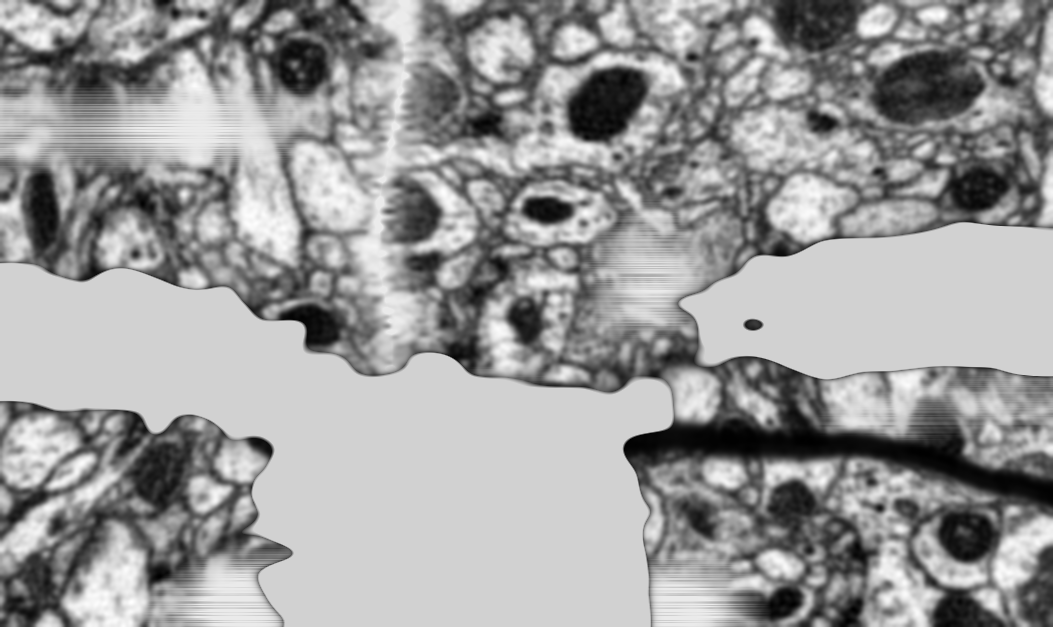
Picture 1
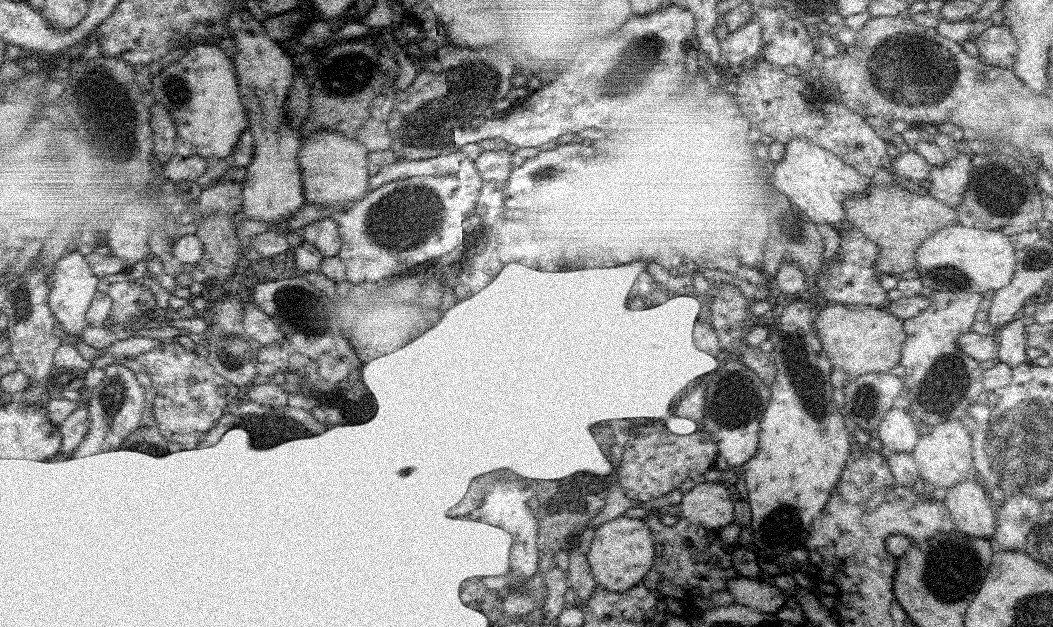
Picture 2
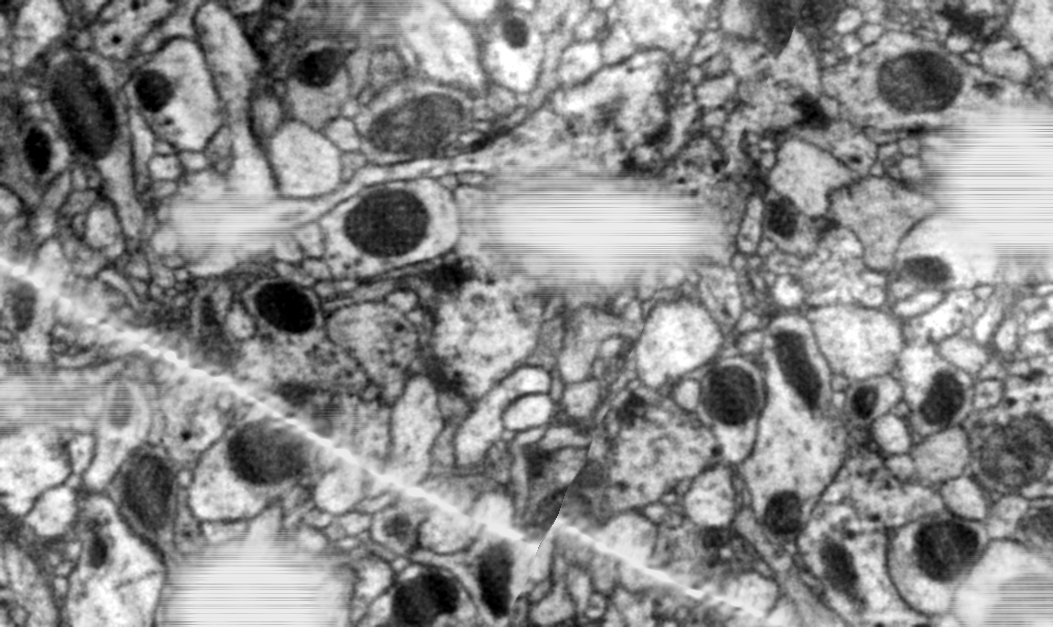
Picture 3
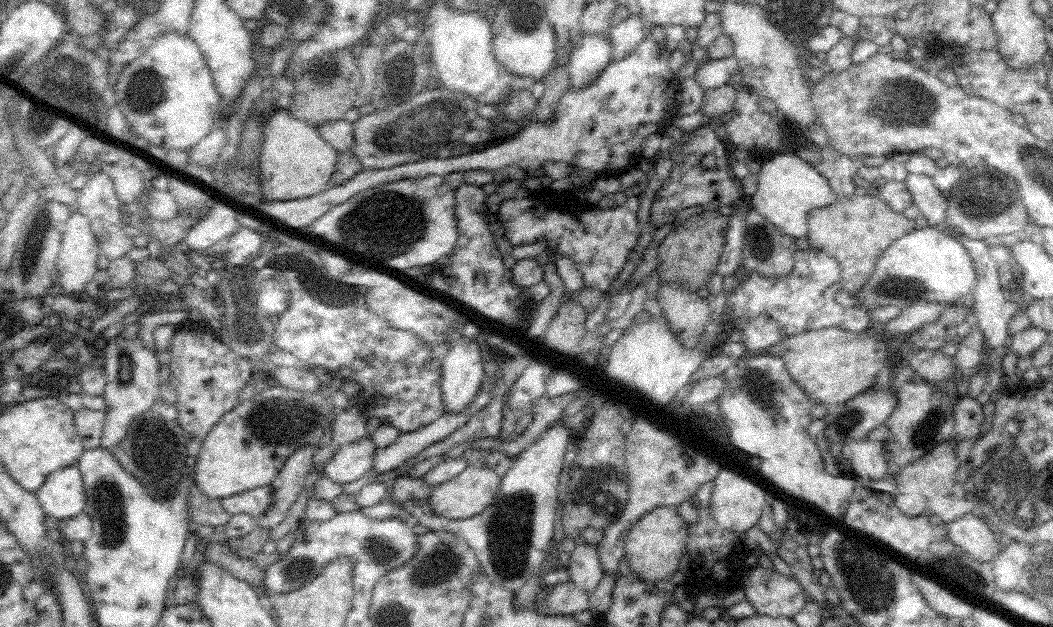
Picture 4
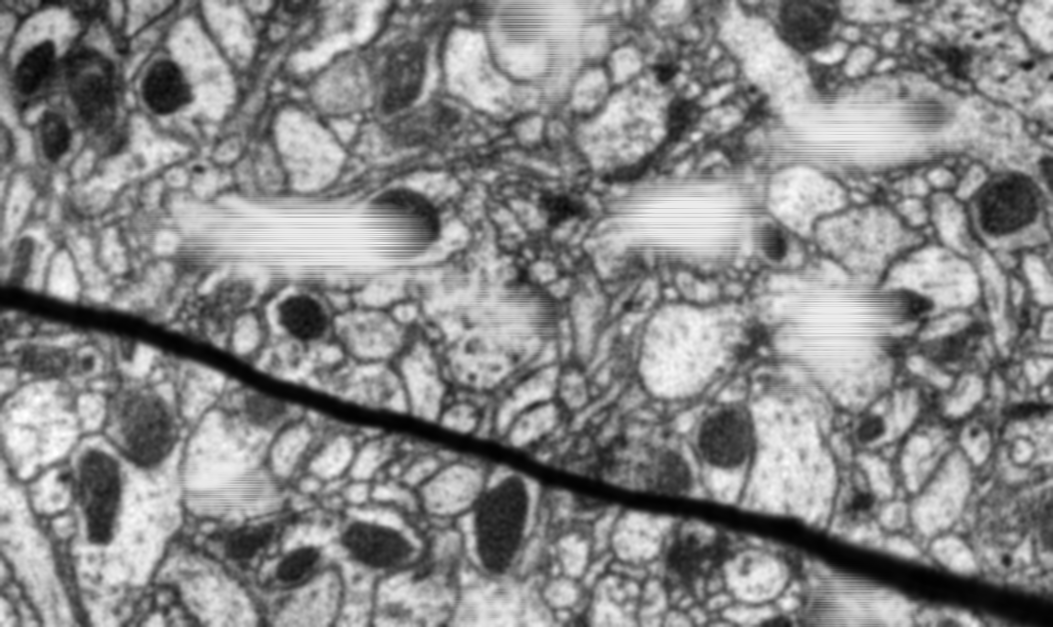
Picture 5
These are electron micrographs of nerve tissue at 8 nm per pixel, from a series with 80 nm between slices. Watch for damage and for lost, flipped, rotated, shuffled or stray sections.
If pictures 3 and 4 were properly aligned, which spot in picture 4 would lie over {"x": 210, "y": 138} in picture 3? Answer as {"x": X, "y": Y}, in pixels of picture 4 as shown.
{"x": 202, "y": 141}

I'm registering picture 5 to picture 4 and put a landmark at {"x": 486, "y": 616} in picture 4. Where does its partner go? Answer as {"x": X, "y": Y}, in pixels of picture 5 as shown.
{"x": 478, "y": 612}

